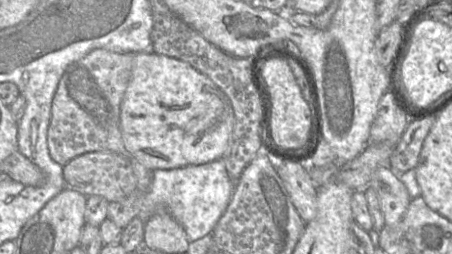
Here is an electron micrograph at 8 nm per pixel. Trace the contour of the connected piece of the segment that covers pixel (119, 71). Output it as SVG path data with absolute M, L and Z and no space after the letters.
M94 49L66 68L52 101L51 120L47 134L49 154L55 162L65 166L75 157L93 151L129 155L120 129L120 107L131 78L133 55Z

